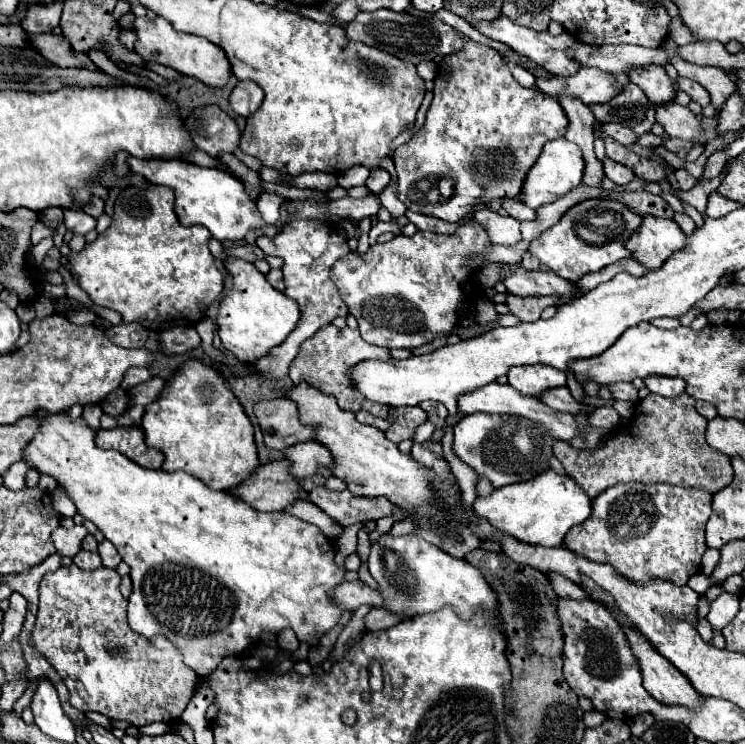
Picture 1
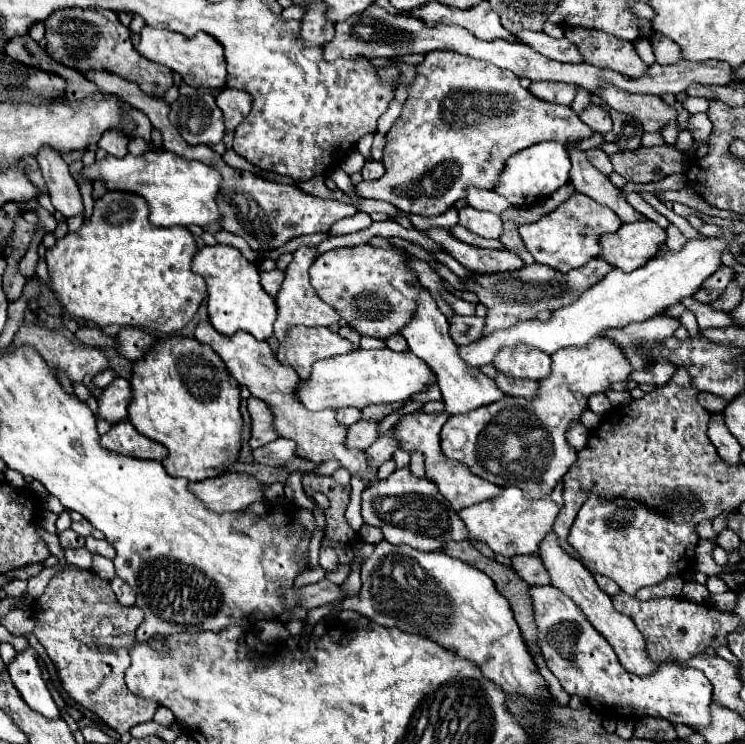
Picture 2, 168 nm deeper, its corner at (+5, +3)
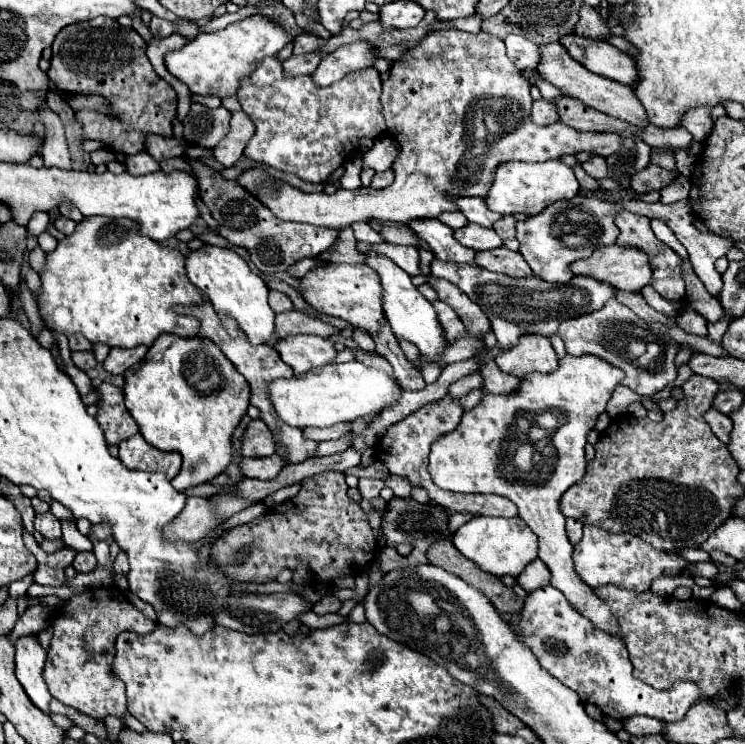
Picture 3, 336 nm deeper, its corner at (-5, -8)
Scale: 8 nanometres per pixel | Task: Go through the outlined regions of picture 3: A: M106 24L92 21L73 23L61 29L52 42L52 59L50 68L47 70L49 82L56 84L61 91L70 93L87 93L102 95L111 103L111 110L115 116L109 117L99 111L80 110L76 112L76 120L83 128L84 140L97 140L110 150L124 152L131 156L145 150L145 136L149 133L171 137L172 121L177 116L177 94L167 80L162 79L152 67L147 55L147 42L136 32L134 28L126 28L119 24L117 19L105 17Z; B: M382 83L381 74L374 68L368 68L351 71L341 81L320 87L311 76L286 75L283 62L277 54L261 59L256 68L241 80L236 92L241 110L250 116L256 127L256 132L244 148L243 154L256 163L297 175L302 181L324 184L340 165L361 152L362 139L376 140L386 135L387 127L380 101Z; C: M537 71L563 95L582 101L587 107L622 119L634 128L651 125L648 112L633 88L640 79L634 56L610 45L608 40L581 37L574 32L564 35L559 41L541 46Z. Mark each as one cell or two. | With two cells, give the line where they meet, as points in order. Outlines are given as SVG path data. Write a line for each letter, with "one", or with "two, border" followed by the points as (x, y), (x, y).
A: one
B: one
C: two, border (561, 40), (561, 44), (567, 52), (589, 70), (627, 84), (632, 88)

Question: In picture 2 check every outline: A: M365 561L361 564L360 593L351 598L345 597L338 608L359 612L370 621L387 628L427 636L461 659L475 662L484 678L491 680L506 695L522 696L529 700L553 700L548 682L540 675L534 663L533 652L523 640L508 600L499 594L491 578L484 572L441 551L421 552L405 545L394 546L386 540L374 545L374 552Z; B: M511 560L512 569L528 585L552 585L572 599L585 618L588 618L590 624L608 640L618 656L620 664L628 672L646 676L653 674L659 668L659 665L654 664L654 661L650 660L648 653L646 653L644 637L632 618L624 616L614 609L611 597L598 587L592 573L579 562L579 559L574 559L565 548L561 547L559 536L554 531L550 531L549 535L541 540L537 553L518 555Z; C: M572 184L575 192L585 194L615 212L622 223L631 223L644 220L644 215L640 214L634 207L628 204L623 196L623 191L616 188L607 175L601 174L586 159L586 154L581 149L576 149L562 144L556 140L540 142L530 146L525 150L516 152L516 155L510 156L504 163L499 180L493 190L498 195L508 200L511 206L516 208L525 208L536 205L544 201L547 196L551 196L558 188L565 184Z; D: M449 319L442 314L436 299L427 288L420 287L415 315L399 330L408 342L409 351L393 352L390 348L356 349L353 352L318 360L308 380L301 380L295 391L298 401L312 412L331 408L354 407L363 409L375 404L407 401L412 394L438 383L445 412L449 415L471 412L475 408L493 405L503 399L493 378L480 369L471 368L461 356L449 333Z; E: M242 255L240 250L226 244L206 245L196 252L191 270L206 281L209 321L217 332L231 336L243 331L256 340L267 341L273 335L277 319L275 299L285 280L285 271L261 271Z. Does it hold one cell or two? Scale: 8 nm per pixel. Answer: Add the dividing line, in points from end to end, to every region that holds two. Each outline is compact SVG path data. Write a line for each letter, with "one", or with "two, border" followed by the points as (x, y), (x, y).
A: one
B: two, border (536, 553), (539, 555), (551, 584)
C: two, border (568, 147), (570, 161), (569, 182)
D: two, border (409, 351), (412, 351), (427, 365), (434, 374), (436, 382)
E: two, border (260, 270), (258, 272), (259, 283), (274, 299)

